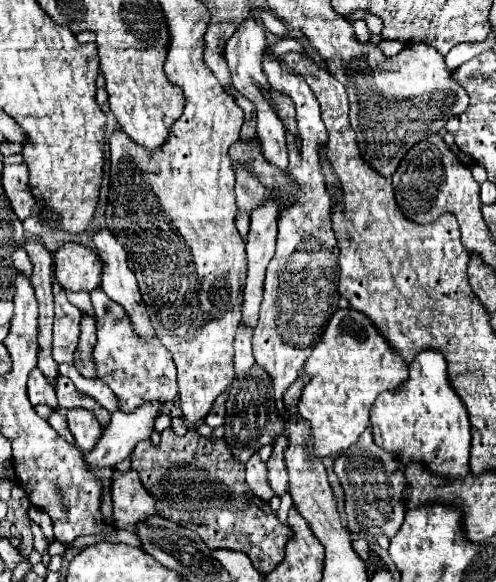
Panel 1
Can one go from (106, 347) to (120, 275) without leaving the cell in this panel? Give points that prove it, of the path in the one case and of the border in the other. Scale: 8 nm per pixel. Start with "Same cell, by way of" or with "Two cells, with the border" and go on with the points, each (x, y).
Two cells, with the border (100, 288), (125, 310), (128, 322), (131, 322), (132, 325), (132, 334), (135, 334), (136, 338), (139, 338), (142, 342), (152, 342), (156, 338)

